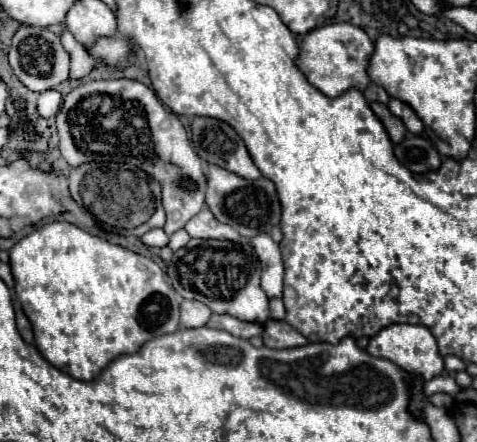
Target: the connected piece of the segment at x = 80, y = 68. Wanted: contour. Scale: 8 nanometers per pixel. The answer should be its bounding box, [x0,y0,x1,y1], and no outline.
[61,29,99,79]

